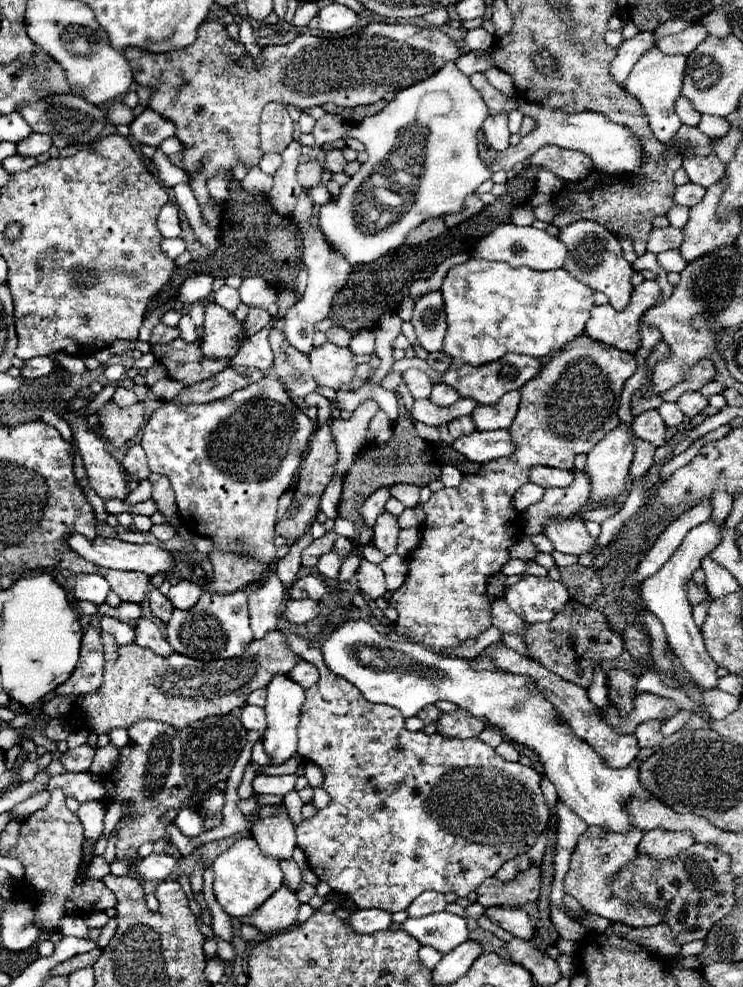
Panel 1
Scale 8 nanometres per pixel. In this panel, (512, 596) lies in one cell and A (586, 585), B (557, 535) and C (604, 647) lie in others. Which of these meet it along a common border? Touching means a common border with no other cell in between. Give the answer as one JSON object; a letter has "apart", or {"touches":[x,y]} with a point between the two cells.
{"A":{"touches":[567,589]},"B":"apart","C":{"touches":[553,616]}}

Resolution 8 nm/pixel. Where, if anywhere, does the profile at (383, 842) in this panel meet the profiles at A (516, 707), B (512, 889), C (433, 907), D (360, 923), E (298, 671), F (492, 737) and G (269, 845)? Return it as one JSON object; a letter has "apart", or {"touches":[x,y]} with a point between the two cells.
{"A":{"touches":[357,687]},"B":{"touches":[483,880]},"C":{"touches":[421,894]},"D":{"touches":[375,908]},"E":{"touches":[318,672]},"F":{"touches":[485,743]},"G":{"touches":[294,834]}}

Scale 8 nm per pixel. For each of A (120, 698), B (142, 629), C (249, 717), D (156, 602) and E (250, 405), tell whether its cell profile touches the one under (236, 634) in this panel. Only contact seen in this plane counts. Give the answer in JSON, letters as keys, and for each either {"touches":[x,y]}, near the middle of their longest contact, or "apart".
{"A":{"touches":[214,659]},"B":{"touches":[167,640]},"C":"apart","D":{"touches":[170,617]},"E":{"touches":[223,593]}}

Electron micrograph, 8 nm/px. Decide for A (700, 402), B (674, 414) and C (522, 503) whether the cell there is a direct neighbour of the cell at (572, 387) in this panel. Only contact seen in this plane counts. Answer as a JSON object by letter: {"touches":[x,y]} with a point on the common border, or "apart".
{"A":"apart","B":"apart","C":{"touches":[513,496]}}

